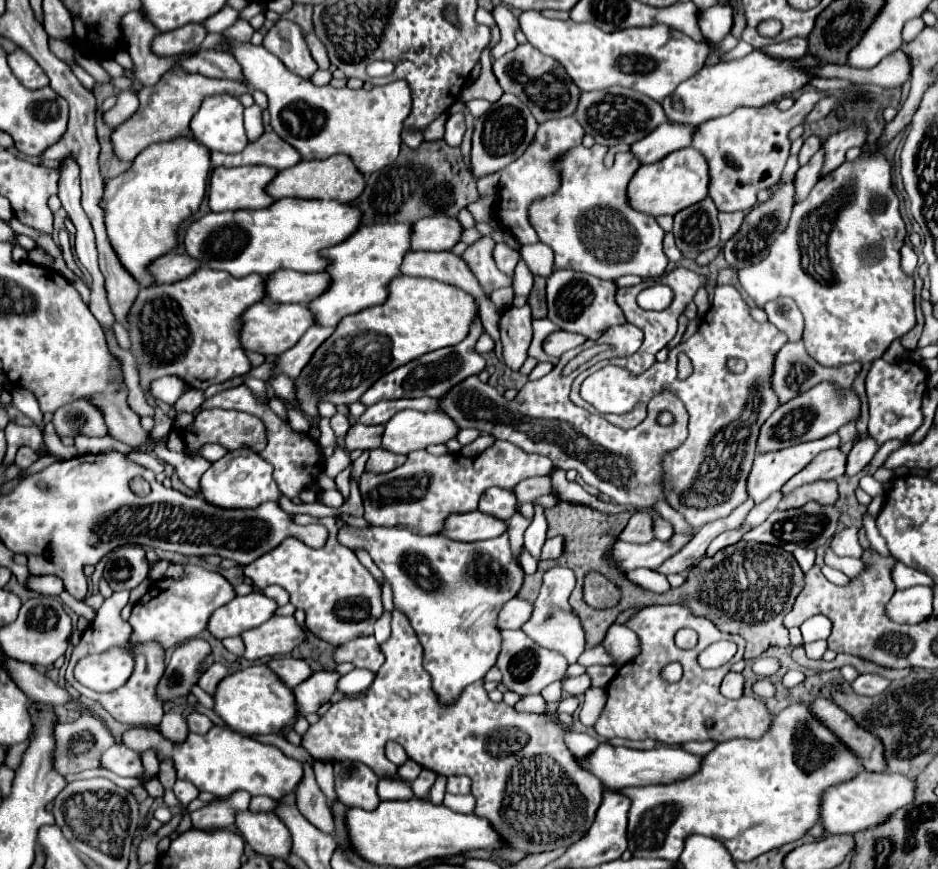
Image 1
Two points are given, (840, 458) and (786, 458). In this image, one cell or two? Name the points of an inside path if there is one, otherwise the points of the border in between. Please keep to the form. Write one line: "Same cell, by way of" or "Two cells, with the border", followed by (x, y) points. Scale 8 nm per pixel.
Two cells, with the border (782, 490), (785, 483), (793, 475), (802, 471), (802, 468), (805, 468), (806, 464), (809, 464), (819, 453), (827, 449), (839, 448)

